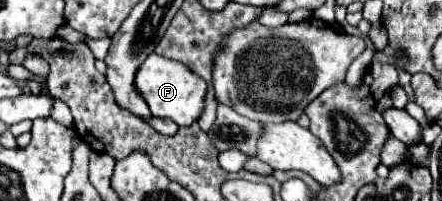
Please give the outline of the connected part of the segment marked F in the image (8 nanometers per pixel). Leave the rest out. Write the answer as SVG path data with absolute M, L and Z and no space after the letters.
M155 52L149 54L147 60L139 66L135 74L135 88L139 96L149 104L153 116L169 118L179 126L187 126L199 118L203 110L203 98L207 92L207 84L203 78L193 74L187 66L175 60L167 60Z

